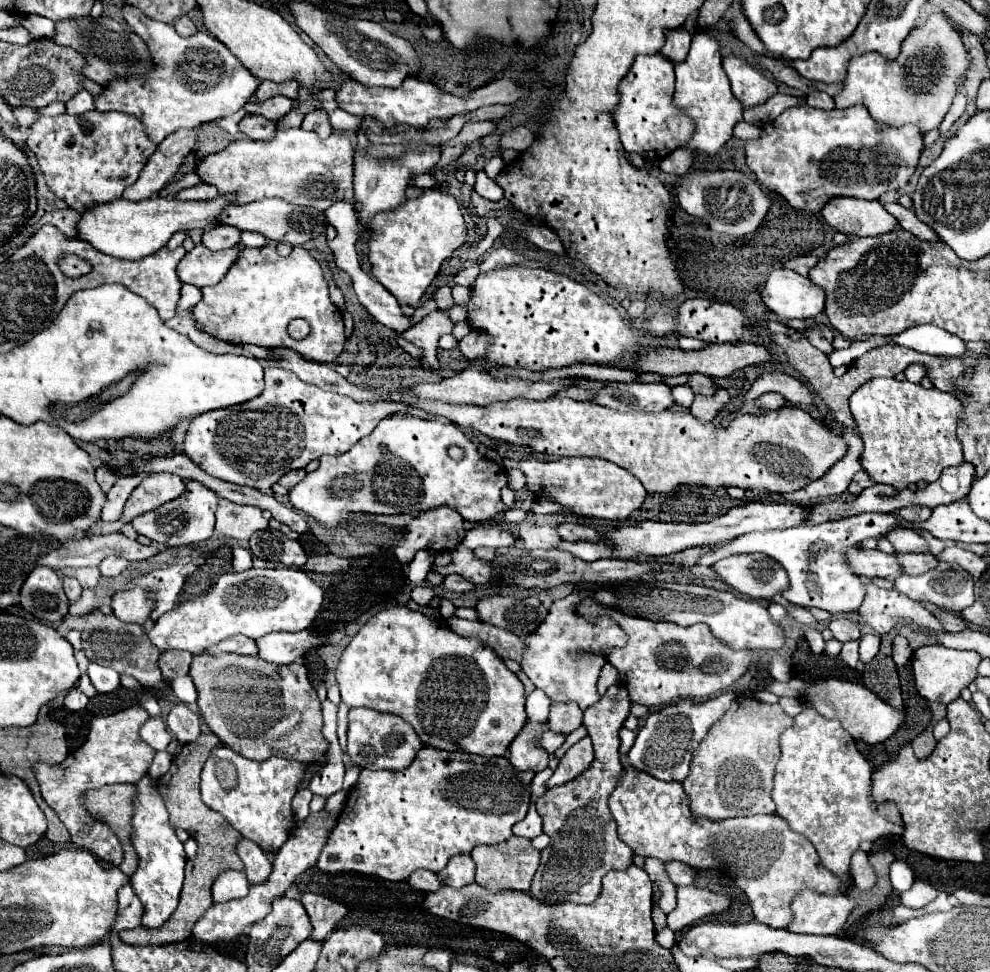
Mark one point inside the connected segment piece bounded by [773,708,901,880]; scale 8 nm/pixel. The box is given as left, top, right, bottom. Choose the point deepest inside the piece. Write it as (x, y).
(822, 788)

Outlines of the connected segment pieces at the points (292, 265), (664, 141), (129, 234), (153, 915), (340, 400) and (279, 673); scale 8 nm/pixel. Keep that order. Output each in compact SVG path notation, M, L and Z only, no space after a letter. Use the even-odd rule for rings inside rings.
M275 246L245 248L227 276L215 286L205 286L201 292L203 298L193 308L193 314L203 330L213 338L263 348L285 346L305 358L327 364L335 362L343 352L343 318L339 308L329 298L323 268L307 250L299 246L295 246L287 258L279 256ZM293 318L303 318L311 324L311 332L305 340L293 340L287 334L287 326Z
M639 56L631 68L631 72L619 84L621 102L615 110L615 124L621 134L623 148L627 152L639 154L649 162L661 162L671 152L691 136L691 120L687 116L679 116L675 112L675 104L671 104L675 94L675 74L671 60L663 60L663 56Z
M233 194L219 196L209 202L181 202L175 198L147 198L139 202L111 200L111 204L99 204L91 212L83 212L79 218L79 238L87 240L99 252L121 258L121 260L141 260L163 248L167 240L179 230L205 230L215 226L215 216L229 204L233 204Z
M143 776L137 784L137 794L133 800L133 818L131 818L131 842L139 856L139 866L131 876L133 892L140 899L145 912L141 918L141 925L145 928L159 928L163 926L169 916L175 912L179 902L179 892L183 886L183 868L185 868L185 852L183 842L177 838L175 830L169 824L169 814L159 796L155 782L149 776Z
M271 366L265 370L265 392L261 396L225 410L205 412L189 424L185 436L185 454L207 474L213 474L239 486L269 490L281 476L285 476L291 470L305 468L311 460L319 460L325 454L345 454L355 442L369 436L373 428L389 414L401 416L411 412L401 402L355 402L341 394L331 394L313 384L307 384L289 370Z
M203 652L193 654L189 674L199 692L197 706L205 724L225 746L241 756L263 762L275 754L313 764L327 754L329 742L321 732L321 702L303 664L279 666L259 656Z

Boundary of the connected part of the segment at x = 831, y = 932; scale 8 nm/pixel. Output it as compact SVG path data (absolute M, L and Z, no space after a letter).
M803 890L803 894L793 902L795 920L789 930L801 934L839 936L847 916L856 905L855 900L847 896L823 896Z

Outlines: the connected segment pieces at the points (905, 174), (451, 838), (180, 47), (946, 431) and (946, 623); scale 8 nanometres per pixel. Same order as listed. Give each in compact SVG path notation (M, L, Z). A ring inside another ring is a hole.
M797 106L785 110L771 124L765 124L763 130L765 132L759 140L747 140L747 166L765 188L781 194L793 208L809 212L819 212L833 196L877 200L885 192L903 188L917 170L923 152L923 132L919 132L919 128L913 124L887 128L877 124L863 106L851 106L845 110Z
M423 748L413 764L405 770L361 770L357 784L351 788L345 808L337 818L337 826L329 836L321 856L319 870L323 872L361 872L383 880L401 882L419 868L439 872L449 858L471 854L475 846L499 844L513 832L513 824L523 820L531 804L531 780L535 772L513 772L505 756L477 756L465 752L445 752Z
M123 6L123 20L145 40L153 66L147 76L129 76L127 80L101 86L101 92L95 96L95 110L121 110L137 116L155 144L179 128L195 128L237 112L261 84L225 44L207 32L183 38L171 24L151 20L135 6Z
M875 378L857 388L849 404L857 432L865 442L861 464L875 482L903 490L919 480L935 482L945 468L965 462L955 436L957 416L963 414L963 406L953 394L937 388L925 390L921 384L907 380Z
M925 604L937 618L939 618L939 622L943 624L943 628L947 630L947 632L963 632L969 624L961 618L961 616L957 616L957 614L953 614L953 612L943 612L941 608L937 608L937 606L933 606L933 604Z

